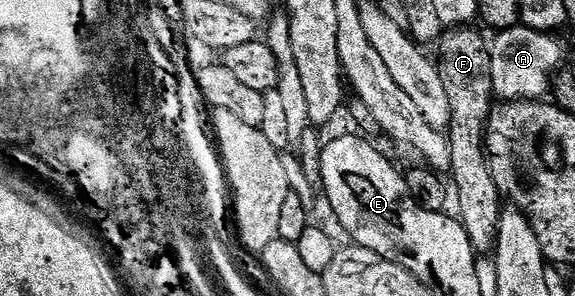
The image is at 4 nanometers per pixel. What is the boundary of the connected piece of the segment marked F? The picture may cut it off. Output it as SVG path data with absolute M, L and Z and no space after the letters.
M454 26L443 31L436 44L436 63L450 111L448 176L449 179L454 179L453 195L454 192L458 195L456 216L462 221L475 253L490 254L496 247L500 215L500 197L491 180L490 161L486 154L486 119L490 115L495 95L490 77L490 49L487 37L482 37L472 29L470 26Z

